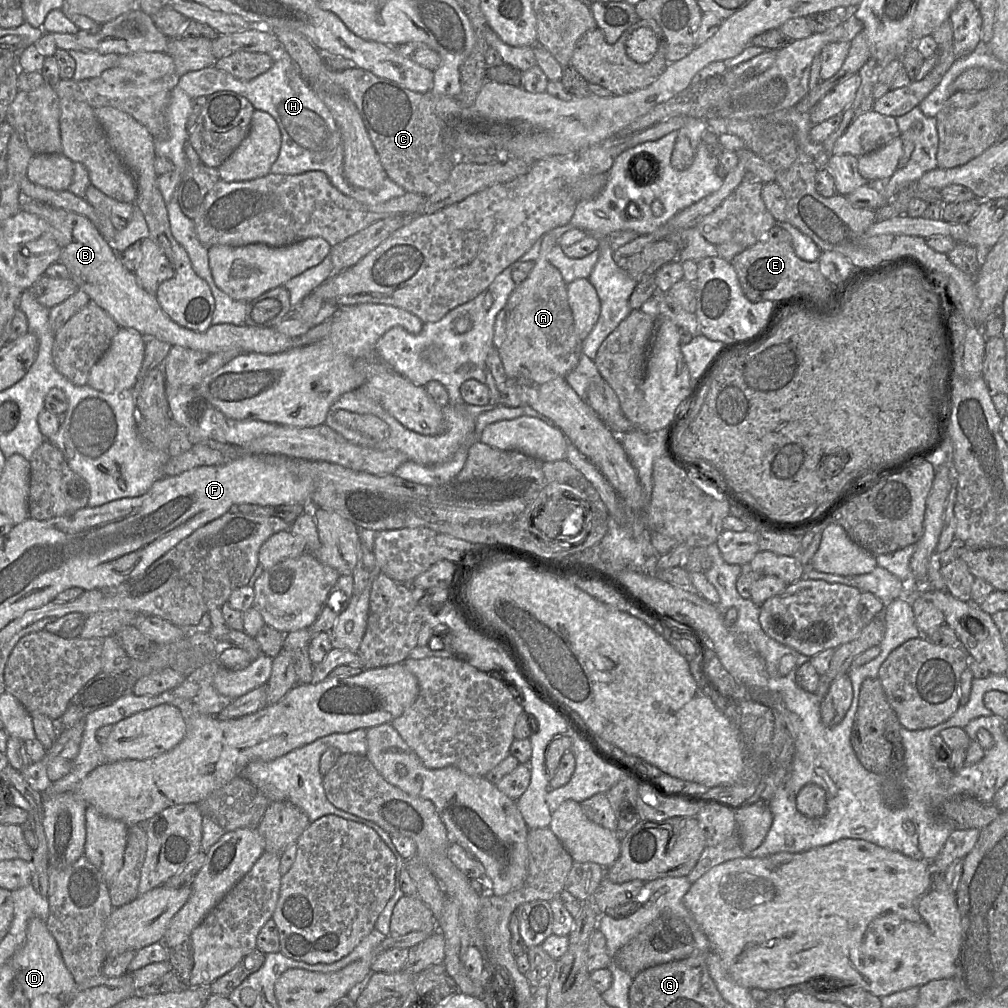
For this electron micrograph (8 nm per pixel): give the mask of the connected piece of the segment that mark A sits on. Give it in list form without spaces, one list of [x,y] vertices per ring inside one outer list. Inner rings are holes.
[[[553,232],[544,234],[540,257],[528,277],[516,285],[505,306],[506,335],[498,348],[509,380],[529,372],[530,368],[544,368],[565,377],[579,363],[581,344],[575,333],[574,319],[568,302],[567,284],[559,270],[546,260],[547,254],[559,240]]]

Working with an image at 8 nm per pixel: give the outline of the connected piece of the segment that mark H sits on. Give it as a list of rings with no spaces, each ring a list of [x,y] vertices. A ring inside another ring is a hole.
[[[279,53],[270,69],[252,80],[240,80],[210,66],[182,75],[177,86],[192,99],[208,97],[218,91],[232,91],[248,99],[255,110],[270,114],[277,122],[282,138],[278,158],[270,169],[271,174],[297,175],[321,171],[338,191],[366,204],[383,203],[406,192],[390,178],[376,191],[354,187],[347,181],[343,172],[344,147],[338,126],[328,107],[287,54]]]

